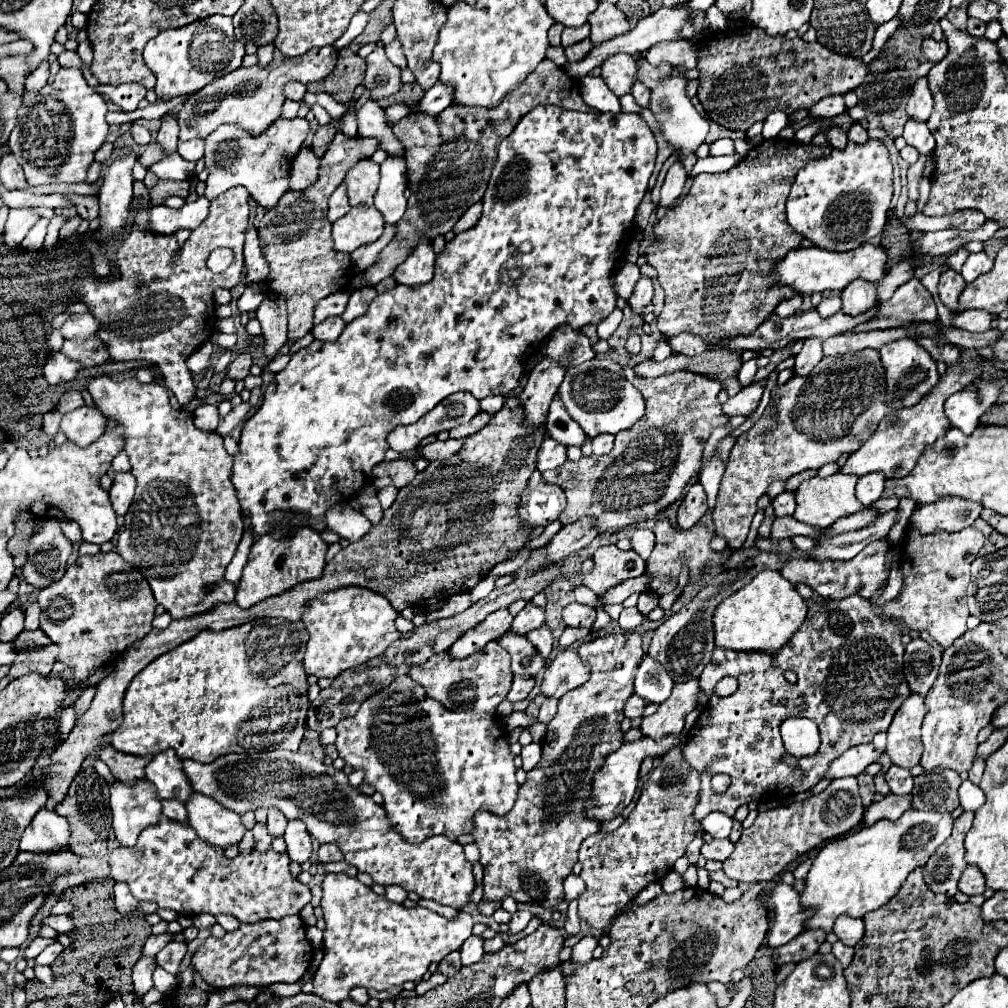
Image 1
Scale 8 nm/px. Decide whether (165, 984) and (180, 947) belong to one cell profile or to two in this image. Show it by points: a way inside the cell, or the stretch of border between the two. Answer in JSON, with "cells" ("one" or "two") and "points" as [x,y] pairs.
{"cells":"two","points":[[158,965],[161,966],[163,970],[169,972],[169,974],[174,974],[177,977]]}

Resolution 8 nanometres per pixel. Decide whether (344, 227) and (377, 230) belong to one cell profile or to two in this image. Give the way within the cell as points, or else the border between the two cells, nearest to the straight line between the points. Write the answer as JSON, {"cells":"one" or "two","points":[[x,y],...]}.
{"cells":"one","points":[[360,232]]}

